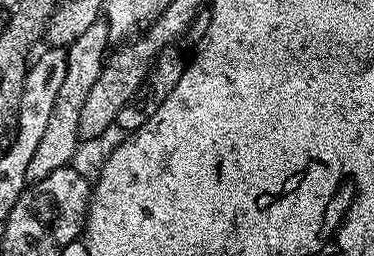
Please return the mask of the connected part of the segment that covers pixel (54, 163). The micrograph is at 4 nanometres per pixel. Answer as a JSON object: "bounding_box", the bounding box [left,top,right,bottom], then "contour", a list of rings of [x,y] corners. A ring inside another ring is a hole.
{"bounding_box":[27,19,111,184],"contour":[[[100,19],[94,22],[82,36],[77,37],[66,50],[67,74],[63,77],[62,86],[59,88],[58,96],[55,97],[55,104],[52,105],[50,120],[42,124],[44,129],[42,140],[39,141],[38,148],[35,149],[34,156],[27,165],[27,181],[30,184],[38,183],[43,177],[47,177],[48,173],[66,167],[73,161],[77,143],[80,144],[81,141],[78,131],[83,104],[87,101],[91,86],[95,85],[99,74],[102,73],[109,53],[108,45],[111,45],[108,25]]]}

